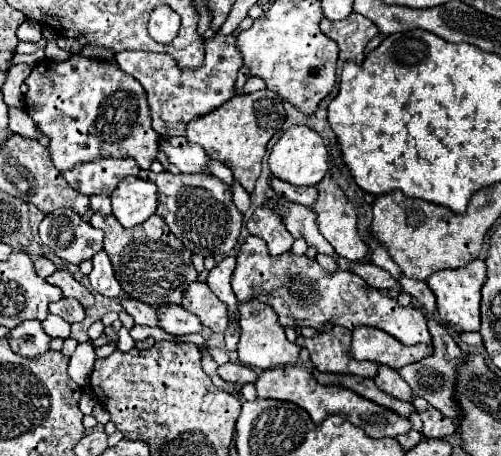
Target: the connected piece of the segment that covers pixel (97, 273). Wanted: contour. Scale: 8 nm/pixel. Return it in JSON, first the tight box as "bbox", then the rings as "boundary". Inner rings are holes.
{"bbox":[89,250,121,298],"boundary":[[[101,250],[93,256],[91,262],[93,262],[93,272],[89,274],[89,280],[91,280],[93,290],[99,292],[101,296],[107,296],[107,298],[119,298],[121,286],[113,274],[113,266],[111,266],[109,256]]]}

